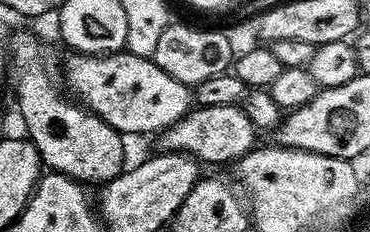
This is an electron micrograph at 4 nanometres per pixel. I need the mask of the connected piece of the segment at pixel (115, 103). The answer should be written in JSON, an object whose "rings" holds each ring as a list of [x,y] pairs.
{"rings":[[[74,54],[71,57],[66,64],[66,70],[64,69],[64,80],[69,90],[71,88],[83,100],[79,101],[89,111],[95,116],[102,117],[117,132],[121,132],[123,137],[157,137],[186,119],[195,107],[194,96],[190,93],[193,91],[188,84],[182,84],[179,88],[114,88],[108,81],[112,76],[111,70],[117,70],[120,66],[118,54],[103,56],[101,60],[97,56],[81,54]]]}

